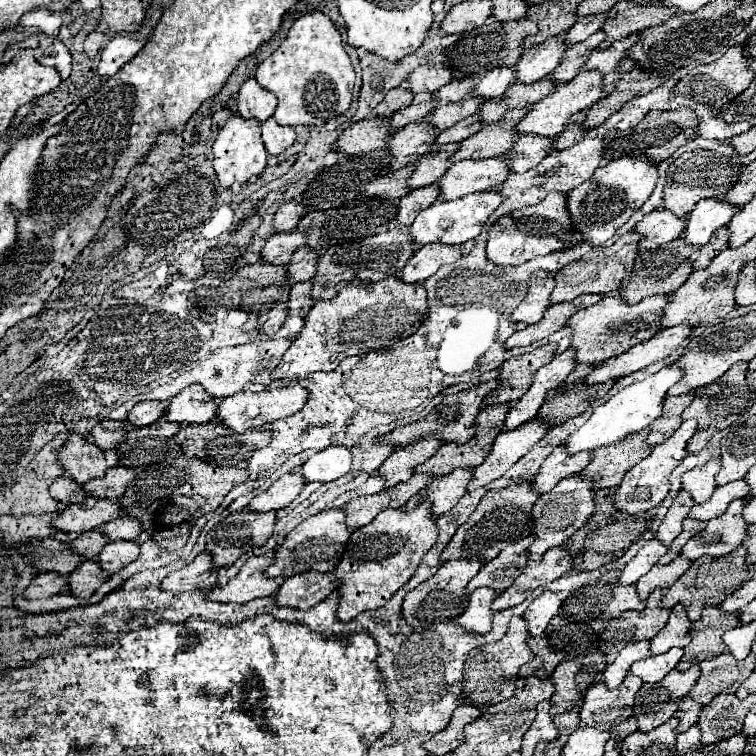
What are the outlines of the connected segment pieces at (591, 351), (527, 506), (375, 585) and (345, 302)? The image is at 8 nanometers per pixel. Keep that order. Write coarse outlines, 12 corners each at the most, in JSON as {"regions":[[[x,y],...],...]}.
{"regions":[[[616,293],[578,311],[576,363],[594,365],[660,331],[666,295]],[[528,483],[486,491],[440,561],[492,561],[532,533]],[[428,503],[352,531],[336,617],[382,607],[438,529]],[[348,283],[316,301],[272,379],[390,347],[426,309],[420,283]]]}

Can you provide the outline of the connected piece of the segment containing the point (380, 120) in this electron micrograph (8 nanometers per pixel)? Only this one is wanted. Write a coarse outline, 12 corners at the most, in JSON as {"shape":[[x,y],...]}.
{"shape":[[368,117],[334,141],[334,151],[362,155],[386,145],[390,121]]}

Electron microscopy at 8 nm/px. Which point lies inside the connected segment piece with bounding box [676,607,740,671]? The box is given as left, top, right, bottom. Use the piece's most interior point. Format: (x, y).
(706, 634)

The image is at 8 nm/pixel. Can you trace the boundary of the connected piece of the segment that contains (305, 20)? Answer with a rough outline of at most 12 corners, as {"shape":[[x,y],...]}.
{"shape":[[328,15],[298,17],[258,65],[280,125],[350,107],[354,67]]}

